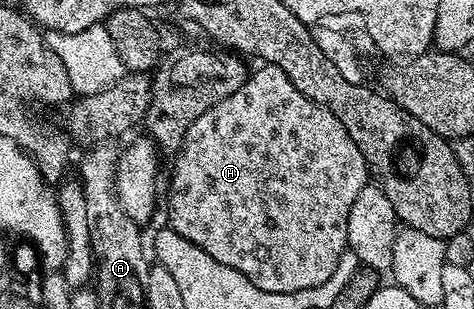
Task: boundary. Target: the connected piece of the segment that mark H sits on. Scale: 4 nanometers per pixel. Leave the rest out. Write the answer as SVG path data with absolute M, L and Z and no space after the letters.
M266 63L260 66L256 73L254 70L248 76L245 83L241 83L241 87L237 87L237 91L233 91L233 95L221 99L216 105L209 107L209 111L197 115L193 123L189 123L185 131L185 139L174 154L175 166L171 169L171 186L167 189L167 217L171 220L168 222L169 227L177 231L177 235L201 247L201 251L205 251L205 255L209 255L217 263L225 267L233 267L233 271L245 275L245 279L249 279L249 283L253 283L261 291L273 291L274 293L305 291L325 283L329 275L336 270L337 261L342 253L348 250L349 207L353 207L353 199L357 199L357 195L361 195L361 191L368 185L369 174L357 143L349 139L349 131L345 131L341 119L337 119L333 111L301 95L301 91L297 91L297 87L289 83L281 67L273 67Z

